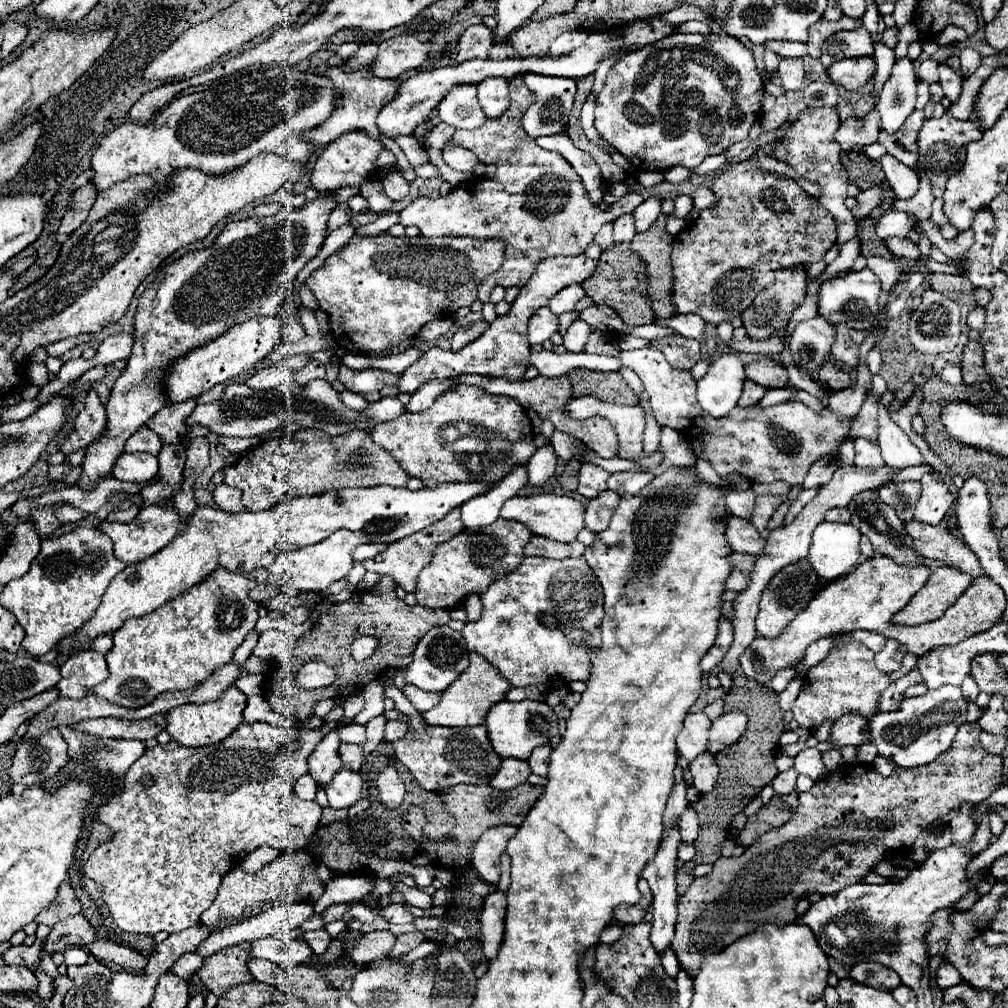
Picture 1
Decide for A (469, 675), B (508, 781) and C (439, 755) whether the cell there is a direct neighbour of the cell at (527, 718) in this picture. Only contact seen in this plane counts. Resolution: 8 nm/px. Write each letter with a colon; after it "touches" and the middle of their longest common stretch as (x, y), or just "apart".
A: touches (491, 707)
B: touches (515, 758)
C: touches (491, 743)

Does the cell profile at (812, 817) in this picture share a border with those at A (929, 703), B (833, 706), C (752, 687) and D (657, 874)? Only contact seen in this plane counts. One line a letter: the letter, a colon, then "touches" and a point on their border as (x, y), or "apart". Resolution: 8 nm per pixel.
A: touches (938, 756)
B: apart
C: touches (687, 887)
D: touches (675, 921)

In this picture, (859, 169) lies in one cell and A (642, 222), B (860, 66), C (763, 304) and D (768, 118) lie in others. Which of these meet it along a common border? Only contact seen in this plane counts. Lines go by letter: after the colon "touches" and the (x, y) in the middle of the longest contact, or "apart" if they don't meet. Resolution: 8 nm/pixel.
A: apart
B: apart
C: apart
D: apart

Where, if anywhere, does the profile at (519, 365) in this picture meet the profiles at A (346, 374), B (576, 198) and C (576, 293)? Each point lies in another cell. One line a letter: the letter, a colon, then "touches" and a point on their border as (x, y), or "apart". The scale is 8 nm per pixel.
A: touches (396, 384)
B: touches (546, 258)
C: touches (561, 290)

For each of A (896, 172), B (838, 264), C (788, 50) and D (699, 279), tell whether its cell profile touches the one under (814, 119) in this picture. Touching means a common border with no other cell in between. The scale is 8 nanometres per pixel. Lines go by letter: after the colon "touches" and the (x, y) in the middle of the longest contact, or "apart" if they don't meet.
A: apart
B: touches (849, 239)
C: apart
D: touches (833, 218)

